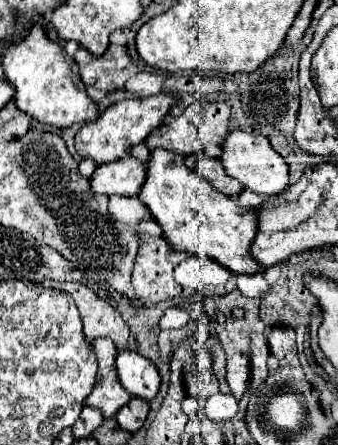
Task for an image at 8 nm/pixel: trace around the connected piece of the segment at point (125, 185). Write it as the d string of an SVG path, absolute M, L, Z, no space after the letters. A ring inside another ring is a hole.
M123 157L99 165L91 177L93 195L137 195L145 179L145 163L135 157Z

